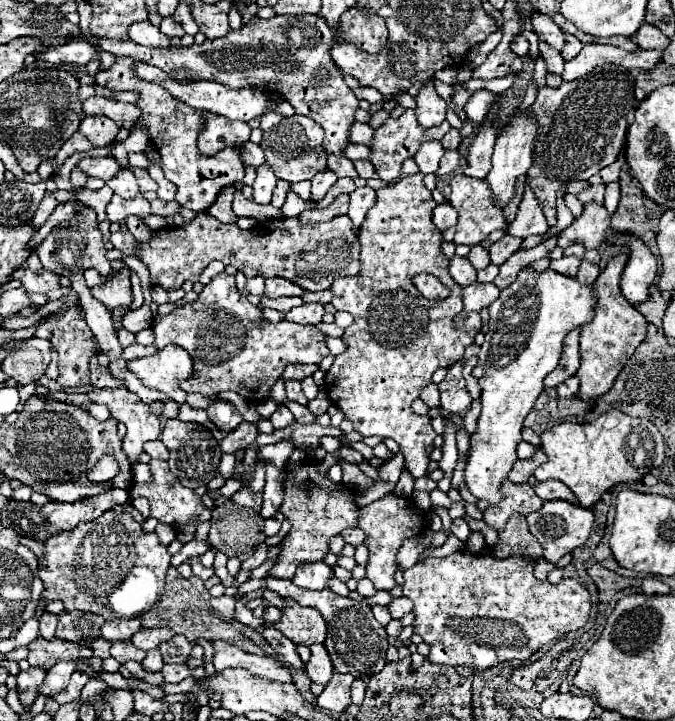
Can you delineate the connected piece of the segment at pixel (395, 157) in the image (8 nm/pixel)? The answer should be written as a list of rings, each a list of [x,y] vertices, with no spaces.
[[[405,110],[405,114],[397,120],[389,118],[383,126],[379,126],[375,130],[375,136],[373,136],[373,142],[369,144],[369,150],[371,150],[371,156],[369,156],[369,162],[373,164],[377,176],[385,182],[395,182],[399,176],[401,176],[401,164],[407,160],[407,158],[413,158],[415,152],[419,150],[421,142],[423,140],[441,140],[443,134],[449,132],[449,122],[443,122],[441,126],[435,126],[435,128],[423,128],[421,124],[417,124],[417,118],[415,118],[415,110]]]

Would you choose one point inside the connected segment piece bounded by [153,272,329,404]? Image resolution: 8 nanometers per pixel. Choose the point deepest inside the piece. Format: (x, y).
(233, 347)

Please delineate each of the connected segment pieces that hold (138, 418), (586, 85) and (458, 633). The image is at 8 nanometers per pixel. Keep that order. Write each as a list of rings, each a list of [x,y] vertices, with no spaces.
[[[93,388],[89,400],[95,404],[105,404],[111,416],[127,426],[127,434],[123,438],[123,450],[129,456],[131,464],[137,462],[143,452],[143,444],[149,440],[157,440],[161,435],[159,418],[154,415],[147,404],[143,404],[133,392],[127,388]]]
[[[619,66],[595,68],[581,80],[563,82],[561,88],[541,88],[529,114],[537,120],[533,164],[527,170],[527,184],[533,190],[549,226],[555,226],[555,196],[573,180],[587,180],[617,160],[627,132],[627,114],[635,110],[635,80]]]
[[[459,550],[447,558],[427,558],[417,562],[413,568],[405,570],[403,576],[403,594],[415,604],[415,632],[431,646],[427,658],[435,664],[483,670],[497,666],[503,660],[511,660],[513,656],[527,656],[529,648],[539,648],[539,644],[543,644],[545,630],[549,630],[551,636],[563,636],[571,630],[579,630],[585,626],[591,610],[591,596],[575,578],[563,578],[559,584],[551,584],[547,580],[541,582],[533,576],[533,560],[525,558],[497,560]]]

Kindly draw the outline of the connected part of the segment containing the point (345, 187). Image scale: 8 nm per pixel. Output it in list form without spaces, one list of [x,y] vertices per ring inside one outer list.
[[[339,178],[339,180],[329,188],[329,192],[325,194],[325,198],[323,198],[321,202],[315,202],[315,208],[327,208],[339,194],[351,194],[355,188],[357,188],[357,186],[355,186],[353,178]]]

